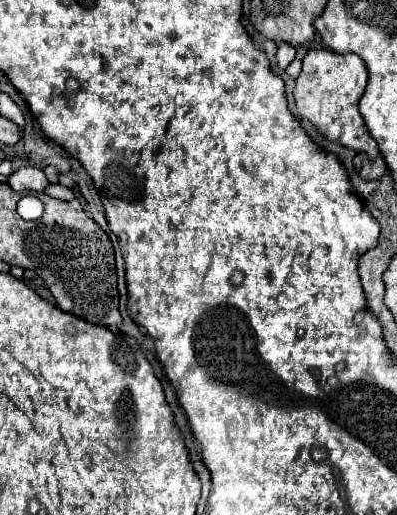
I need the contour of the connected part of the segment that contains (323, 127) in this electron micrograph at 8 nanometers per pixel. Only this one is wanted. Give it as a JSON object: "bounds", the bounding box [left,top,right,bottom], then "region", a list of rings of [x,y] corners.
{"bounds":[295,49,379,159],"region":[[[309,49],[309,53],[303,57],[303,69],[297,77],[295,85],[295,103],[299,109],[299,115],[303,119],[309,119],[315,123],[315,127],[331,141],[339,141],[341,145],[363,151],[371,159],[379,155],[377,141],[367,133],[365,121],[359,115],[359,99],[365,93],[365,85],[369,81],[367,67],[363,59],[355,53],[333,53],[331,49]]]}

